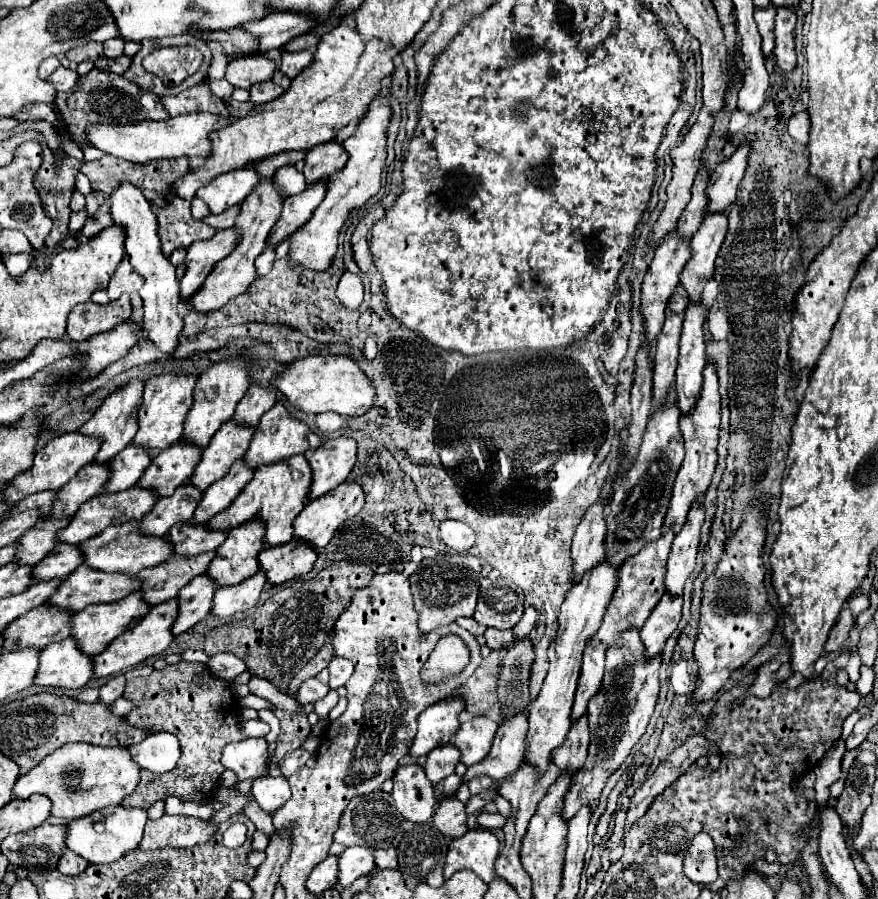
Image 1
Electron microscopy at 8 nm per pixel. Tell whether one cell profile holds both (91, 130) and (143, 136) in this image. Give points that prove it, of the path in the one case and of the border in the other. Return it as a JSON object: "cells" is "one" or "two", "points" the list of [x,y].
{"cells":"one","points":[[117,139]]}

